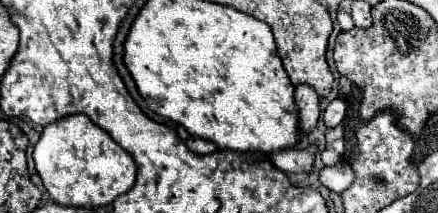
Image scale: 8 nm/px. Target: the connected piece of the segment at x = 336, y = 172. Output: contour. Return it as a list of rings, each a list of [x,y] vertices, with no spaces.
[[[340,161],[334,167],[324,167],[320,173],[320,183],[338,195],[352,185],[352,179],[354,179],[354,171],[346,161]]]

